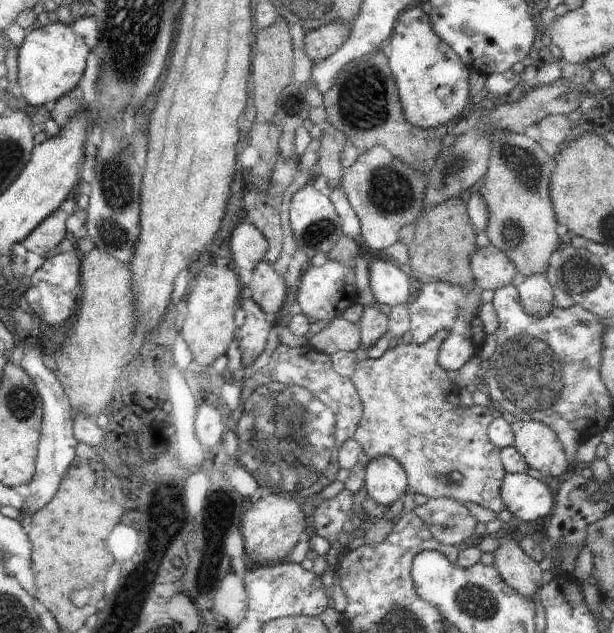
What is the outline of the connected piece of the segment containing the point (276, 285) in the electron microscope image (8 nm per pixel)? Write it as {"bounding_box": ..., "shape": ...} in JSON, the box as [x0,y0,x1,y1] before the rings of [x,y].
{"bounding_box":[241,260,287,314],"shape":[[[261,260],[250,272],[242,271],[241,279],[248,296],[265,313],[280,314],[285,303],[287,286],[270,263]]]}

